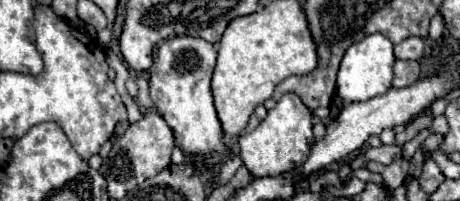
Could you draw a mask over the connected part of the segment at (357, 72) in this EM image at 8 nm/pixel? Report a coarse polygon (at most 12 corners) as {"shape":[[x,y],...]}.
{"shape":[[382,34],[352,44],[336,94],[362,102],[392,86],[394,50]]}

